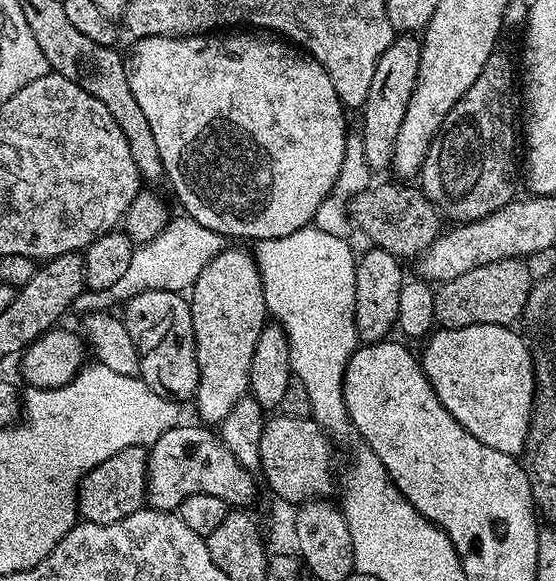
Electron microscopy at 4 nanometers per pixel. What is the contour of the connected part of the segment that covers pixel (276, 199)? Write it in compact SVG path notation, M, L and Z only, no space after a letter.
M208 32L188 34L185 38L149 36L138 39L134 45L131 55L128 53L125 58L129 88L133 88L137 105L141 107L141 112L145 112L145 120L149 120L153 140L157 140L157 152L161 152L165 182L171 185L176 200L183 205L182 213L186 217L197 220L197 224L205 224L205 228L213 228L213 232L228 239L254 240L289 236L316 221L315 213L319 205L326 200L327 193L330 195L334 191L335 181L339 178L341 160L345 160L345 140L349 127L343 119L345 107L333 88L333 80L315 58L282 37L267 32Z

